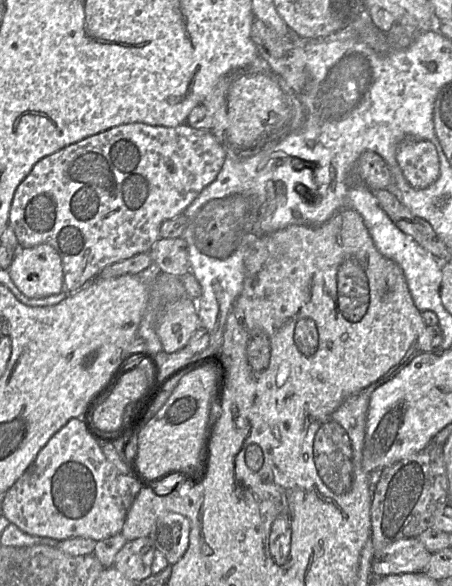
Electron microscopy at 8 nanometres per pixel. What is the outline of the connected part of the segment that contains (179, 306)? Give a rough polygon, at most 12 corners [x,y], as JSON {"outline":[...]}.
{"outline":[[196,300],[166,306],[156,331],[163,351],[183,349],[198,327]]}

